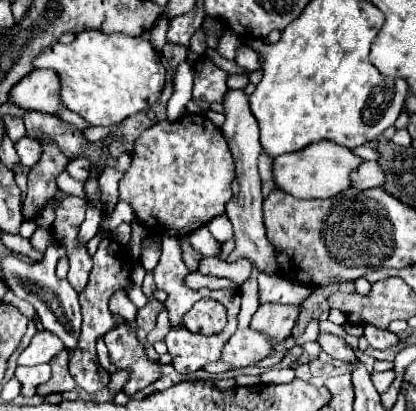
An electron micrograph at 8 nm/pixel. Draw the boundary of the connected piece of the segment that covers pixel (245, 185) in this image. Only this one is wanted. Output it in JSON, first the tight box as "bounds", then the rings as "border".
{"bounds":[221,91,277,275],"border":[[[229,91],[225,97],[225,123],[221,125],[221,133],[229,145],[229,151],[235,159],[235,173],[239,181],[239,195],[227,203],[227,217],[233,225],[233,235],[237,241],[235,251],[229,255],[227,261],[237,261],[241,257],[249,259],[259,271],[265,271],[267,275],[277,275],[277,259],[275,259],[275,249],[265,237],[265,225],[263,225],[263,199],[261,199],[261,179],[257,173],[257,157],[261,153],[261,143],[259,143],[259,125],[257,119],[253,117],[249,109],[247,95],[243,91]]]}

